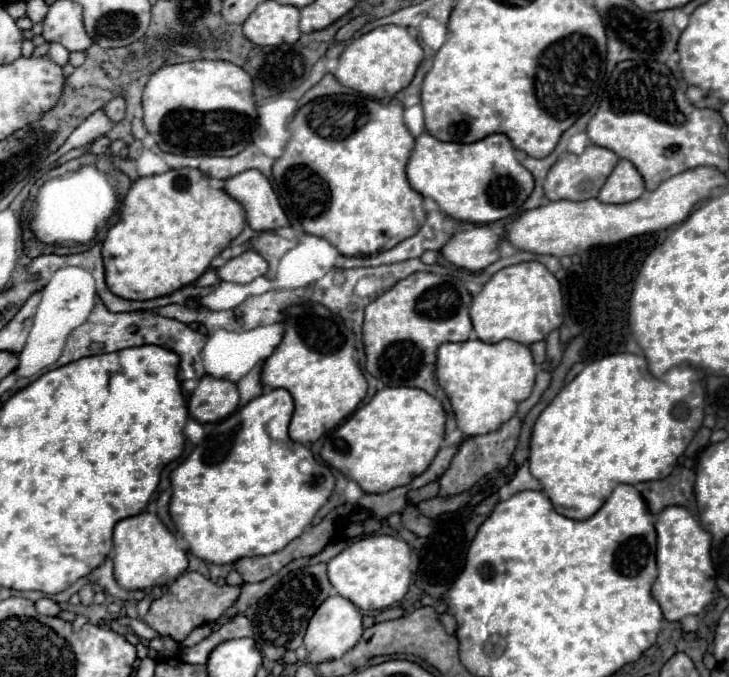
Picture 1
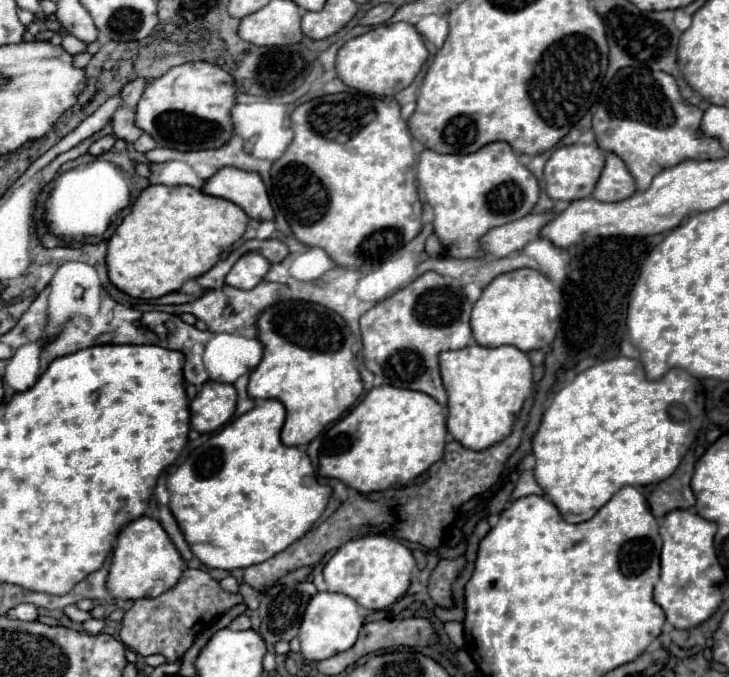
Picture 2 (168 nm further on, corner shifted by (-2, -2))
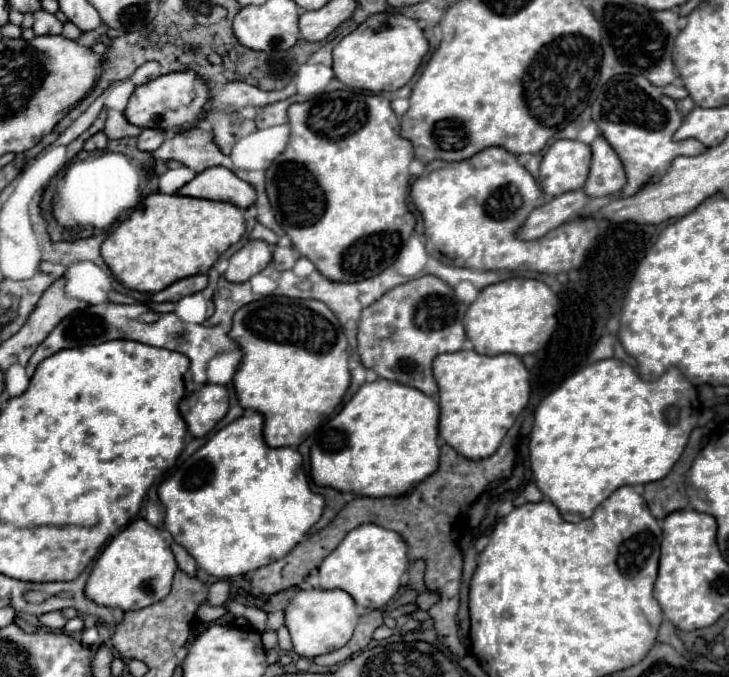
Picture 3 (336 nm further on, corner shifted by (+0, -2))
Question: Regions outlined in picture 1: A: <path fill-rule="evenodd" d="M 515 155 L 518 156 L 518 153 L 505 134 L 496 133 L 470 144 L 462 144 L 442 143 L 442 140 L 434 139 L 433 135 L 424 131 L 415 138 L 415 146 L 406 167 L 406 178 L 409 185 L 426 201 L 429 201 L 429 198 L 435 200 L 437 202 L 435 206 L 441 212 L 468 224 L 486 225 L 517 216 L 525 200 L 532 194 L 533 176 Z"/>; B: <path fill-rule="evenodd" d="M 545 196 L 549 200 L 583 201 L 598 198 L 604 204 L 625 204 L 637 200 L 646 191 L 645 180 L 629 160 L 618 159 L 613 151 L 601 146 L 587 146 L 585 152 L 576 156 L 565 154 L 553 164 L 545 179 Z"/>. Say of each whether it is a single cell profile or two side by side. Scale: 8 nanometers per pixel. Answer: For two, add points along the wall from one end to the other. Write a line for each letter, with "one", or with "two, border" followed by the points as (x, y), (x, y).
A: one
B: two, border (618, 159), (598, 191), (597, 197)

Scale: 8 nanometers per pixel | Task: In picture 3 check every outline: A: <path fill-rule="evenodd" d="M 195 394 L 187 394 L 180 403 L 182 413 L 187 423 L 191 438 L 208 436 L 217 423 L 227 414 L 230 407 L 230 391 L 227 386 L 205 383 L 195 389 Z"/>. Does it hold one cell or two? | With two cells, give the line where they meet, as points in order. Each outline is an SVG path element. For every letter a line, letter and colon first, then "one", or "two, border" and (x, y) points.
A: one

